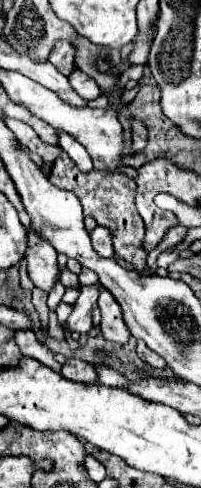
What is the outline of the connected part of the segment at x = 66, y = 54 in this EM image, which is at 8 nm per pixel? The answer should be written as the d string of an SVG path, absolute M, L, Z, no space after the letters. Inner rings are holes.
M63 40L61 44L55 44L55 52L51 52L49 62L55 64L55 68L59 68L65 76L69 76L73 70L73 58L75 58L75 48Z

